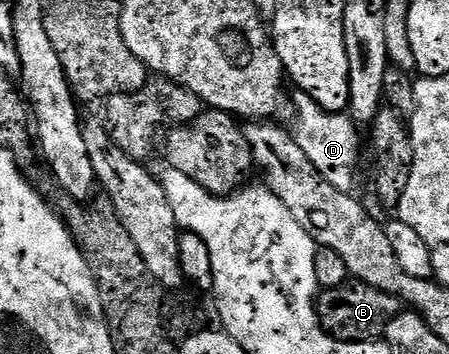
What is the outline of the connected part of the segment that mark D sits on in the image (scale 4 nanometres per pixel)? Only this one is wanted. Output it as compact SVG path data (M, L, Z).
M297 92L295 96L295 112L297 108L297 128L295 139L299 150L311 158L311 166L319 170L319 174L335 190L356 193L357 171L361 168L361 136L358 125L348 115L340 112L325 112L305 92Z

